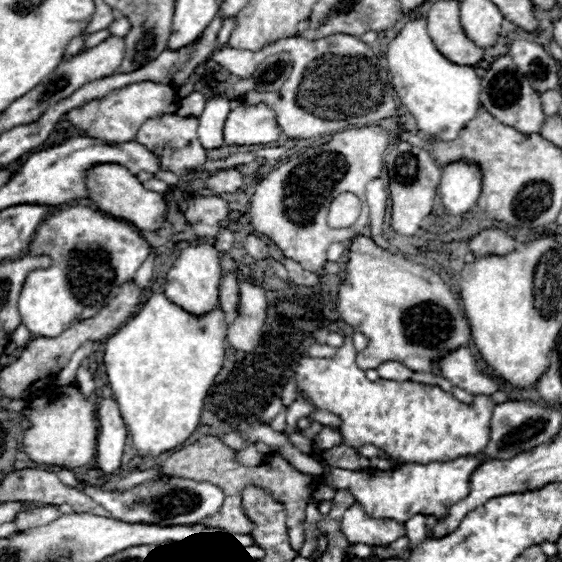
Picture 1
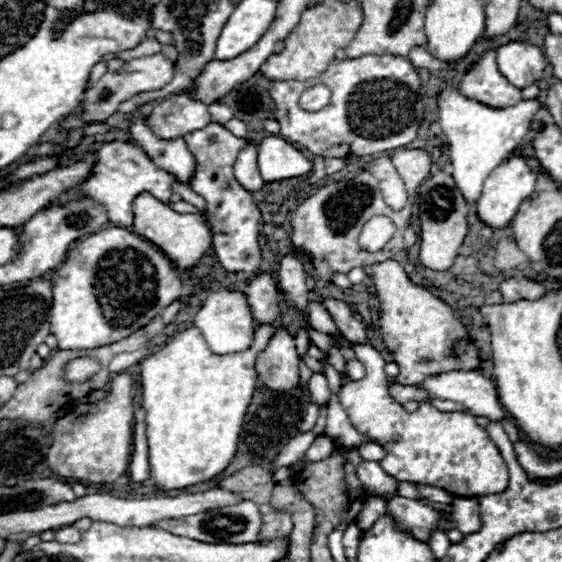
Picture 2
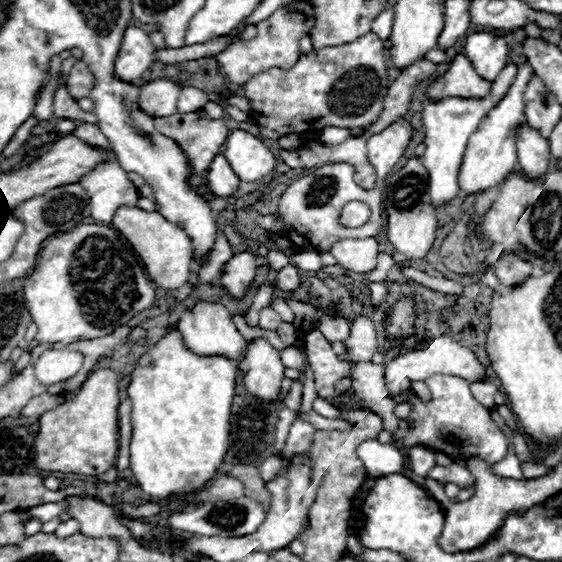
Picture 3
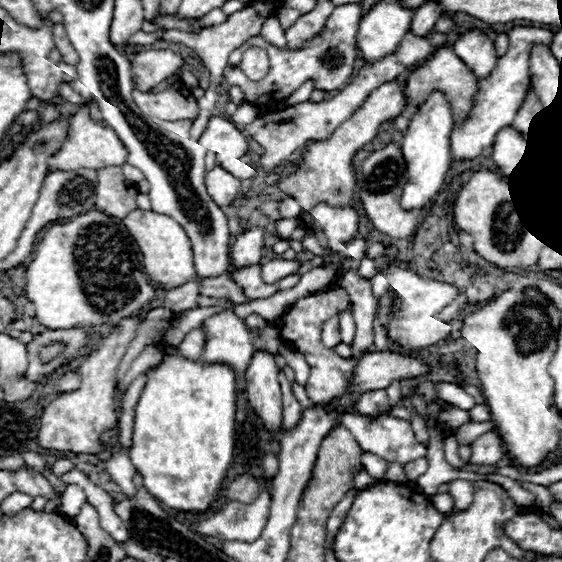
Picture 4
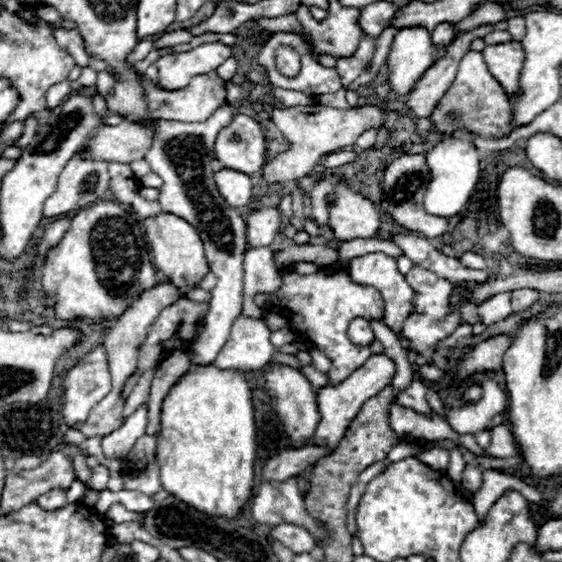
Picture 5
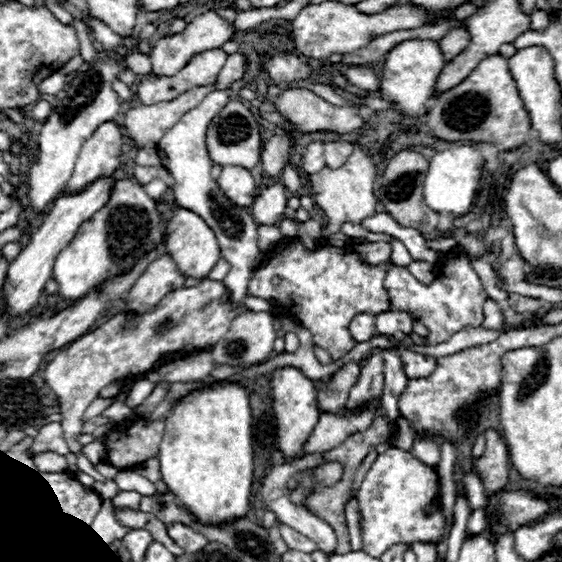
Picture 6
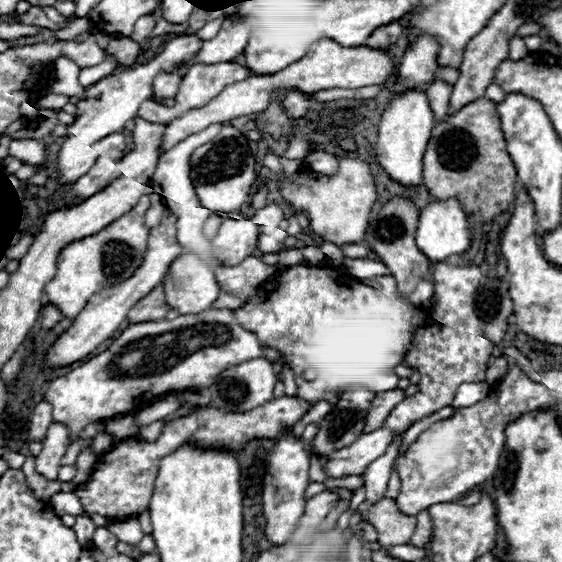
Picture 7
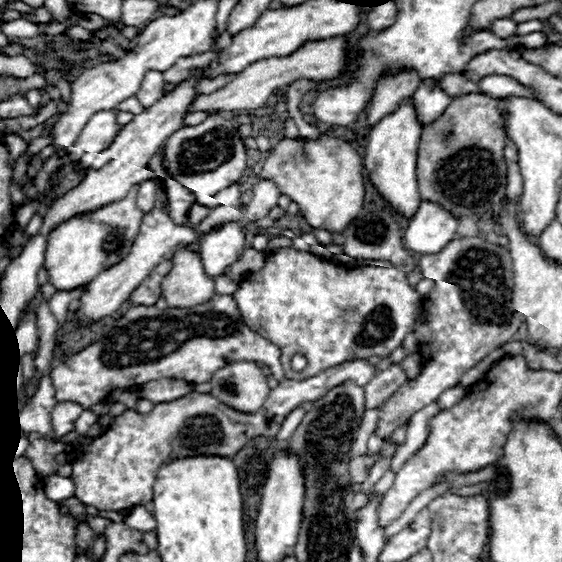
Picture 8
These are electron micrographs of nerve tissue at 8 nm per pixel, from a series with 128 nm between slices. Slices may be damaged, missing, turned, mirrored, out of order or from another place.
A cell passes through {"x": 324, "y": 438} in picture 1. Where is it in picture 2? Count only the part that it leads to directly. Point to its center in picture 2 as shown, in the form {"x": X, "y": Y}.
{"x": 375, "y": 479}

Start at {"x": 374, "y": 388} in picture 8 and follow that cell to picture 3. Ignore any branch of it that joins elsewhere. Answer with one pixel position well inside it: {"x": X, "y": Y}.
{"x": 325, "y": 540}

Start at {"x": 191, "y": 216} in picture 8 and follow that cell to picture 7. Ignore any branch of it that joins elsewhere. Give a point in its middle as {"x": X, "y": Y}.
{"x": 211, "y": 228}

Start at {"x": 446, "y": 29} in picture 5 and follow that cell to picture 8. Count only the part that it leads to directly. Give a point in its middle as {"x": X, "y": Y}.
{"x": 430, "y": 101}

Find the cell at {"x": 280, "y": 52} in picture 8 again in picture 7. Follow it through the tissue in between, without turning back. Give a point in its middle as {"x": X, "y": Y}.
{"x": 349, "y": 21}

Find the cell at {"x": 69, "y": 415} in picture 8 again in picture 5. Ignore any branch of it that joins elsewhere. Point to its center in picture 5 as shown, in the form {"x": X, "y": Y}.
{"x": 21, "y": 489}

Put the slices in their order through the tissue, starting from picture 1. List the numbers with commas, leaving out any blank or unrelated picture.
1, 2, 3, 4, 5, 6, 7, 8

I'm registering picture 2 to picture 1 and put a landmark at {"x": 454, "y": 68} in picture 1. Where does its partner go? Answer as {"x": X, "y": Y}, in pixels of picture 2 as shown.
{"x": 493, "y": 99}

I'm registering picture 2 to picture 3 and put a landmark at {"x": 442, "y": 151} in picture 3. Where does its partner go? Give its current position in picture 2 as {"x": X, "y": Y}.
{"x": 470, "y": 168}

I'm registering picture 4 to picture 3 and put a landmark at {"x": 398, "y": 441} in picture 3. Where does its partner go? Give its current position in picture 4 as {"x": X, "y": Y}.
{"x": 380, "y": 452}

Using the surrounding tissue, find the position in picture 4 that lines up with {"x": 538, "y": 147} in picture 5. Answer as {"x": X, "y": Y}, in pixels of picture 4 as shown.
{"x": 503, "y": 159}

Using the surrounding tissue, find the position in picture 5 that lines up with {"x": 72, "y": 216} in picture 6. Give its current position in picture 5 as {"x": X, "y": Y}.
{"x": 55, "y": 229}

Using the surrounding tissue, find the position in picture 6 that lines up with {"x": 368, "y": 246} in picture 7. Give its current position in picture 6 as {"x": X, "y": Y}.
{"x": 373, "y": 217}

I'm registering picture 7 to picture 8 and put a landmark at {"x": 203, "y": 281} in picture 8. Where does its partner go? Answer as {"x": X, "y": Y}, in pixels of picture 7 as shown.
{"x": 211, "y": 293}

